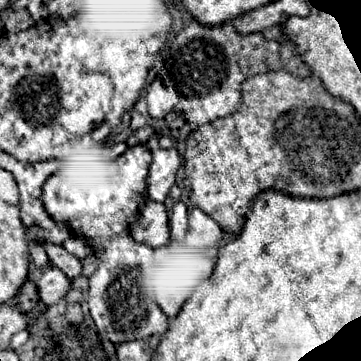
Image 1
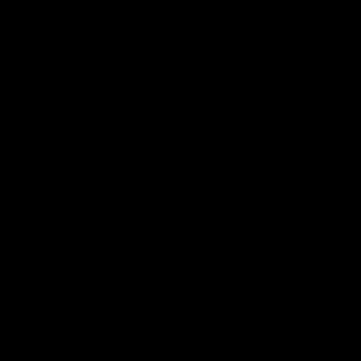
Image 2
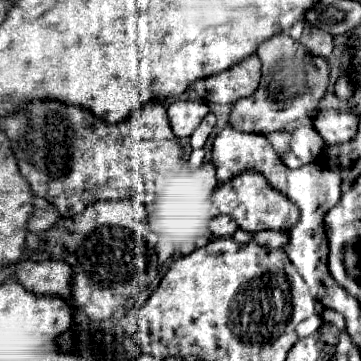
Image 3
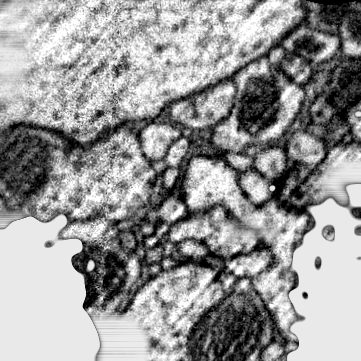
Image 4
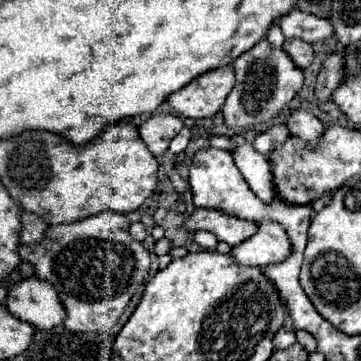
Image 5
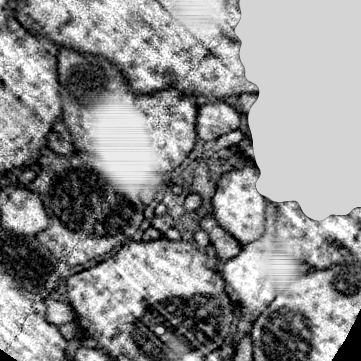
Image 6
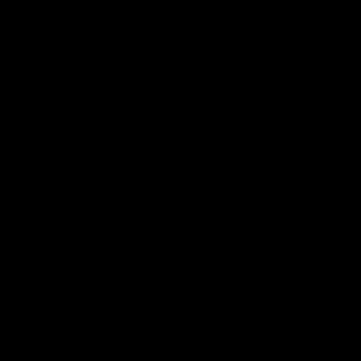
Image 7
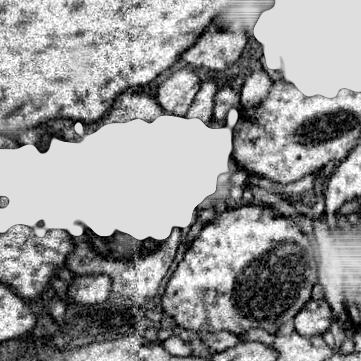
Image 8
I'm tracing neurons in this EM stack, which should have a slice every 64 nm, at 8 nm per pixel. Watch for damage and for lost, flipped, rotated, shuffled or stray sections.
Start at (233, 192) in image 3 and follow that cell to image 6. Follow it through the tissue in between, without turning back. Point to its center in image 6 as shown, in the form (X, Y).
(227, 247)

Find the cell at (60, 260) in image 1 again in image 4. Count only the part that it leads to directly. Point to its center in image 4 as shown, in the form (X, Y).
(272, 164)

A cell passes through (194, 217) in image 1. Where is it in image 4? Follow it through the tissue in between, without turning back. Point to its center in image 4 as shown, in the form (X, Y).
(157, 138)

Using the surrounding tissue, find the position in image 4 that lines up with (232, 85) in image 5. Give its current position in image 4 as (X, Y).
(231, 95)

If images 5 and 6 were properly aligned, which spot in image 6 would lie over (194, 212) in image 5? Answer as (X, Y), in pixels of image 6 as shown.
(202, 208)

